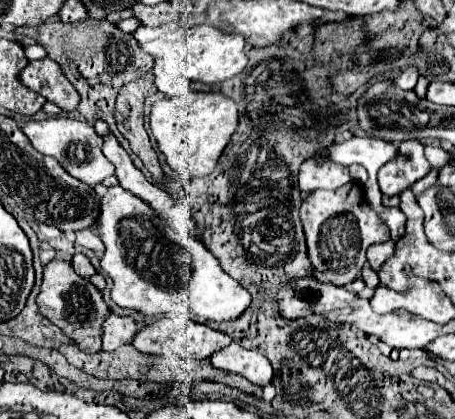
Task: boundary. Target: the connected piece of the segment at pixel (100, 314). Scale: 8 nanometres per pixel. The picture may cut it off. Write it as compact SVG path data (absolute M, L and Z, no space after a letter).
M54 259L44 267L42 291L36 301L40 313L46 319L50 319L56 327L60 327L82 351L86 353L102 351L102 327L106 317L110 315L110 309L104 303L100 291L88 279L80 277L70 263Z

